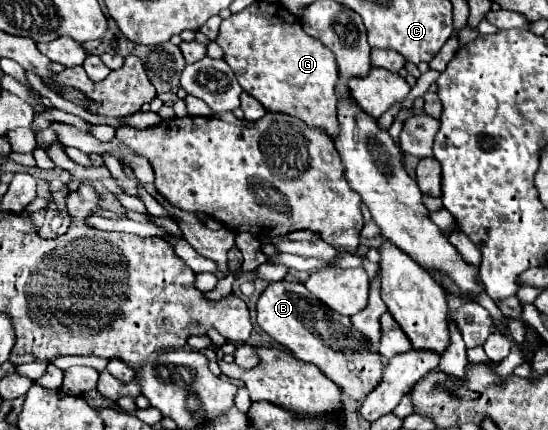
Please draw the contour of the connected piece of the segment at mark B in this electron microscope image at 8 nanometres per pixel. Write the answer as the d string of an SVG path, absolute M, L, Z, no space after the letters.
M280 280L272 282L260 296L258 306L258 326L272 336L276 342L294 352L298 360L316 364L330 380L334 380L344 392L360 400L366 396L382 378L382 364L378 354L372 354L364 336L356 332L348 316L332 312L326 308L304 282Z

